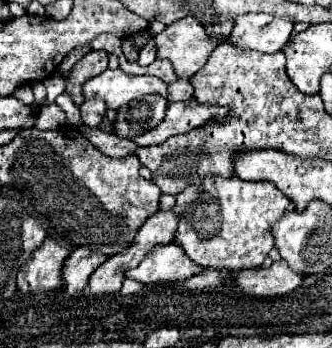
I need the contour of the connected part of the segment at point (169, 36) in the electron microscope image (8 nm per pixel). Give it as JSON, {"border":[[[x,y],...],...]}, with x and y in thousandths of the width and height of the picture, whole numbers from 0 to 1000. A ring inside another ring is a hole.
{"border":[[[557,49],[467,106],[473,170],[509,170],[539,227],[575,227],[672,118],[690,106],[630,106],[605,66]]]}

